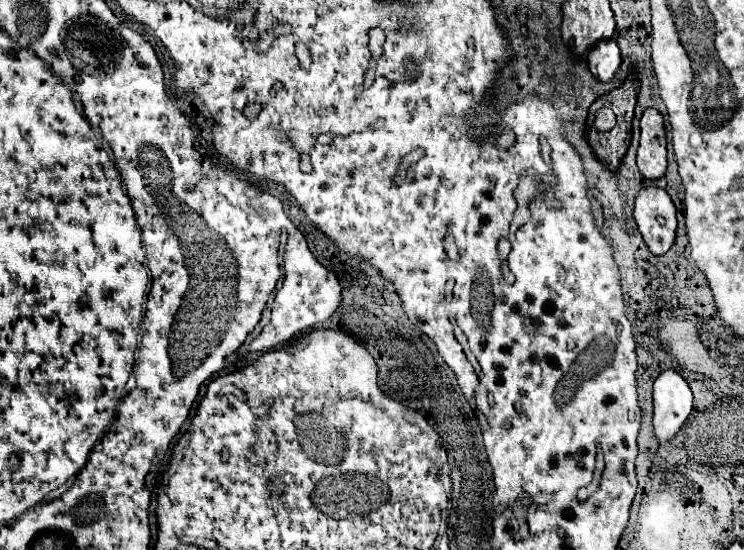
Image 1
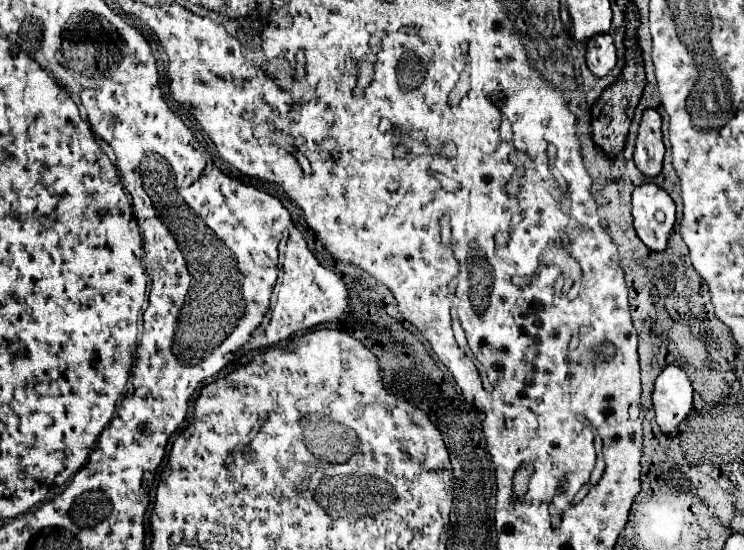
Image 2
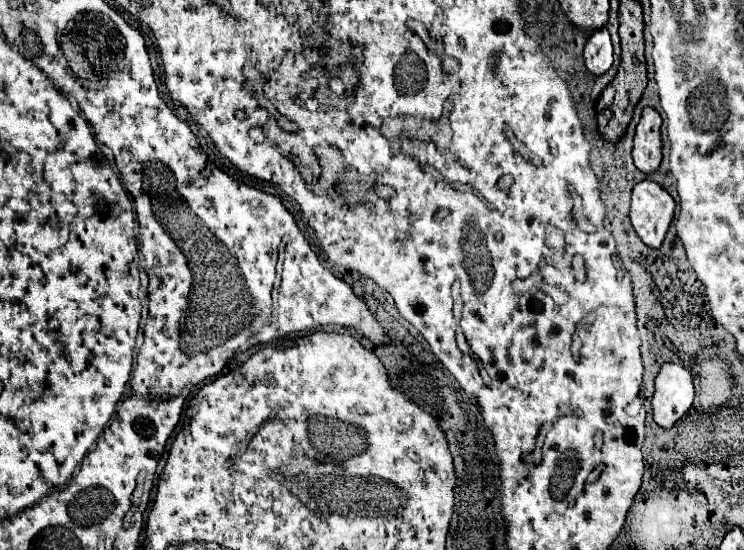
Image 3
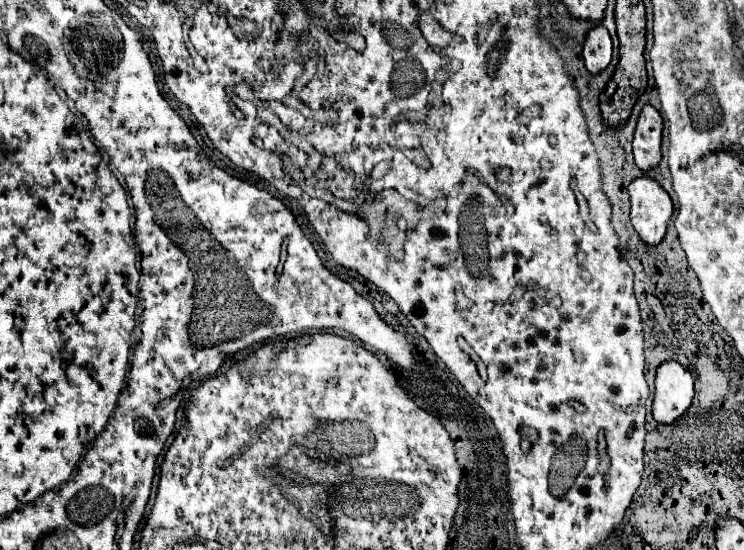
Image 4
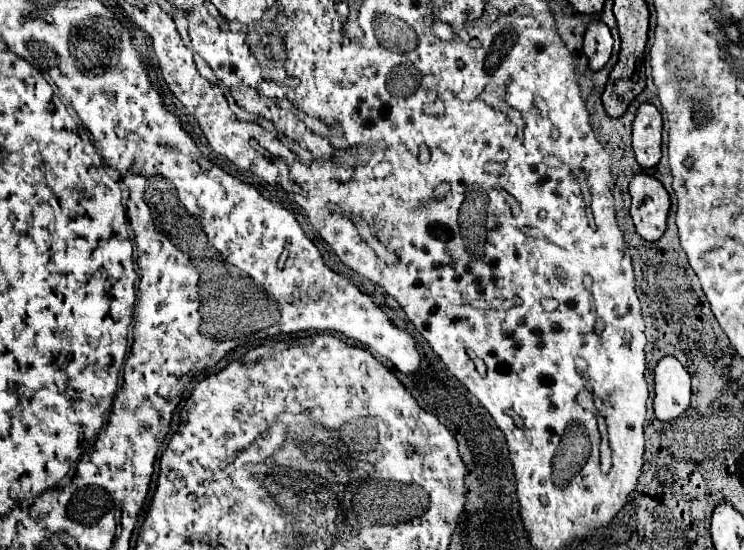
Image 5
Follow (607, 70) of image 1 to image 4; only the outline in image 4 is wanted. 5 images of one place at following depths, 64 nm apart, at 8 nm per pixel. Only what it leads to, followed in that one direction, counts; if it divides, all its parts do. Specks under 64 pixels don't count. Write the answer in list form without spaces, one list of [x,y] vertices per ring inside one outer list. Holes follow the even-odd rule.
[[[598,24],[596,28],[592,28],[586,34],[582,56],[584,56],[588,72],[592,72],[592,74],[602,72],[610,64],[610,60],[612,60],[612,40],[610,40],[608,30],[602,24]]]

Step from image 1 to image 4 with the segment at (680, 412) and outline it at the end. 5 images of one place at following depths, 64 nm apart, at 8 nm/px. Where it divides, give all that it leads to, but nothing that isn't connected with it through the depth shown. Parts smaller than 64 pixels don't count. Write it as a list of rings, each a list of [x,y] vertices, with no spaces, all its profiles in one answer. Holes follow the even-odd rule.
[[[666,360],[656,370],[656,396],[652,402],[654,420],[672,424],[680,418],[694,398],[694,378],[676,360]]]

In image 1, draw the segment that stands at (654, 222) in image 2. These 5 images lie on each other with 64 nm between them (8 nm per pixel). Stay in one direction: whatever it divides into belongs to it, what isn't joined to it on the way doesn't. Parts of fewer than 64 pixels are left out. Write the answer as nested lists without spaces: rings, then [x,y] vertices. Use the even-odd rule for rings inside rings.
[[[658,186],[642,188],[636,194],[634,220],[652,254],[660,256],[670,250],[676,236],[676,206],[666,190]]]

